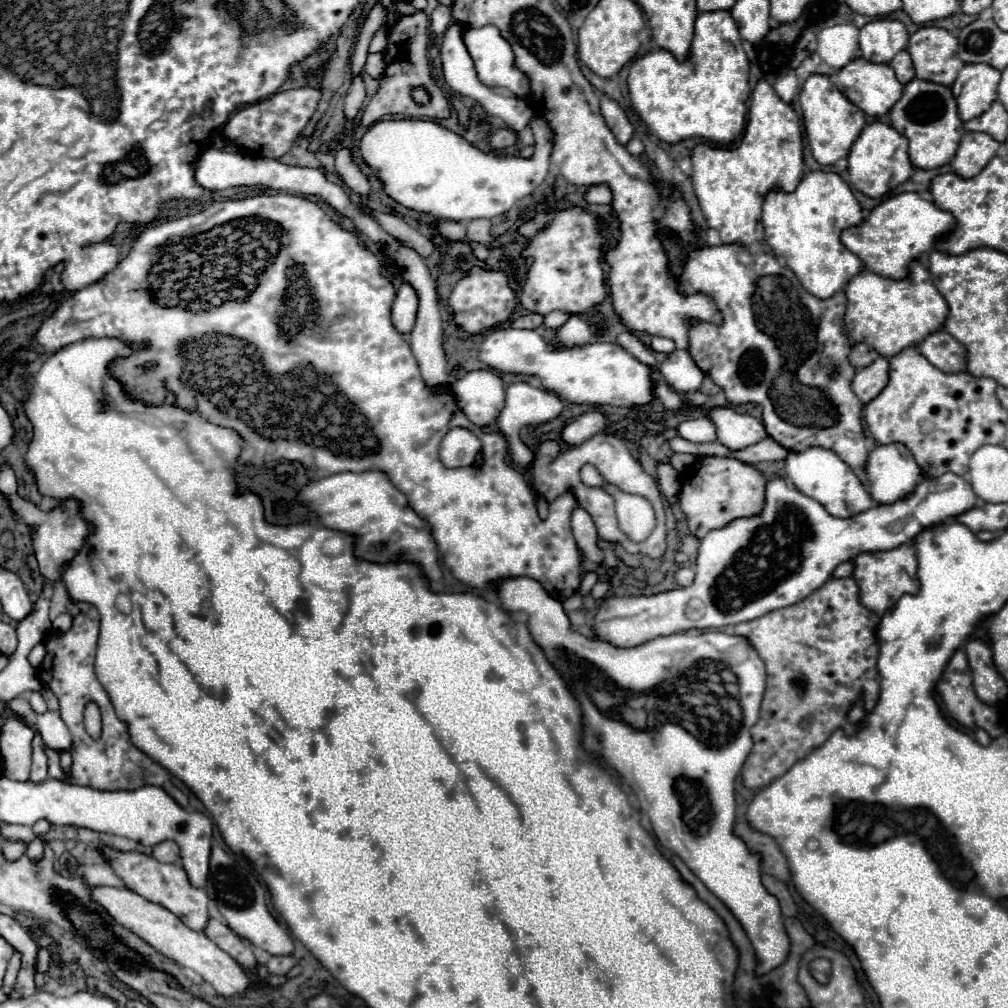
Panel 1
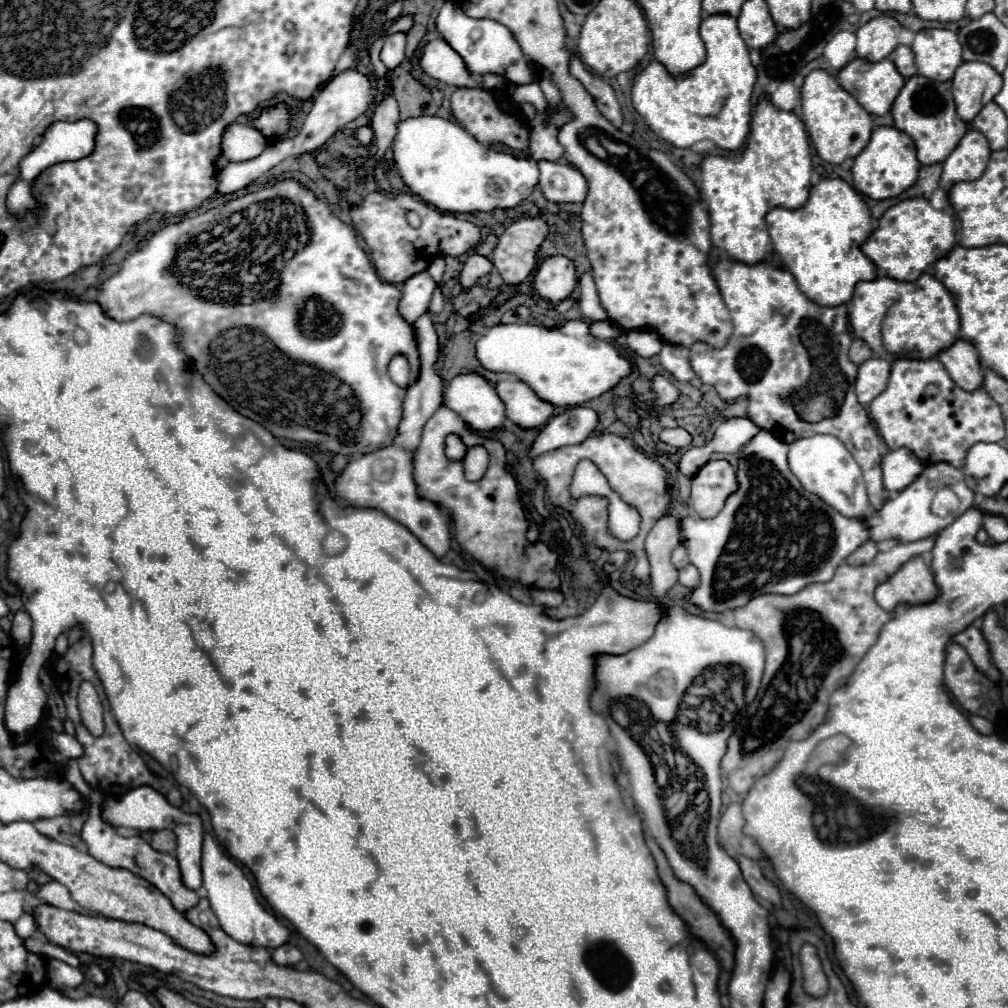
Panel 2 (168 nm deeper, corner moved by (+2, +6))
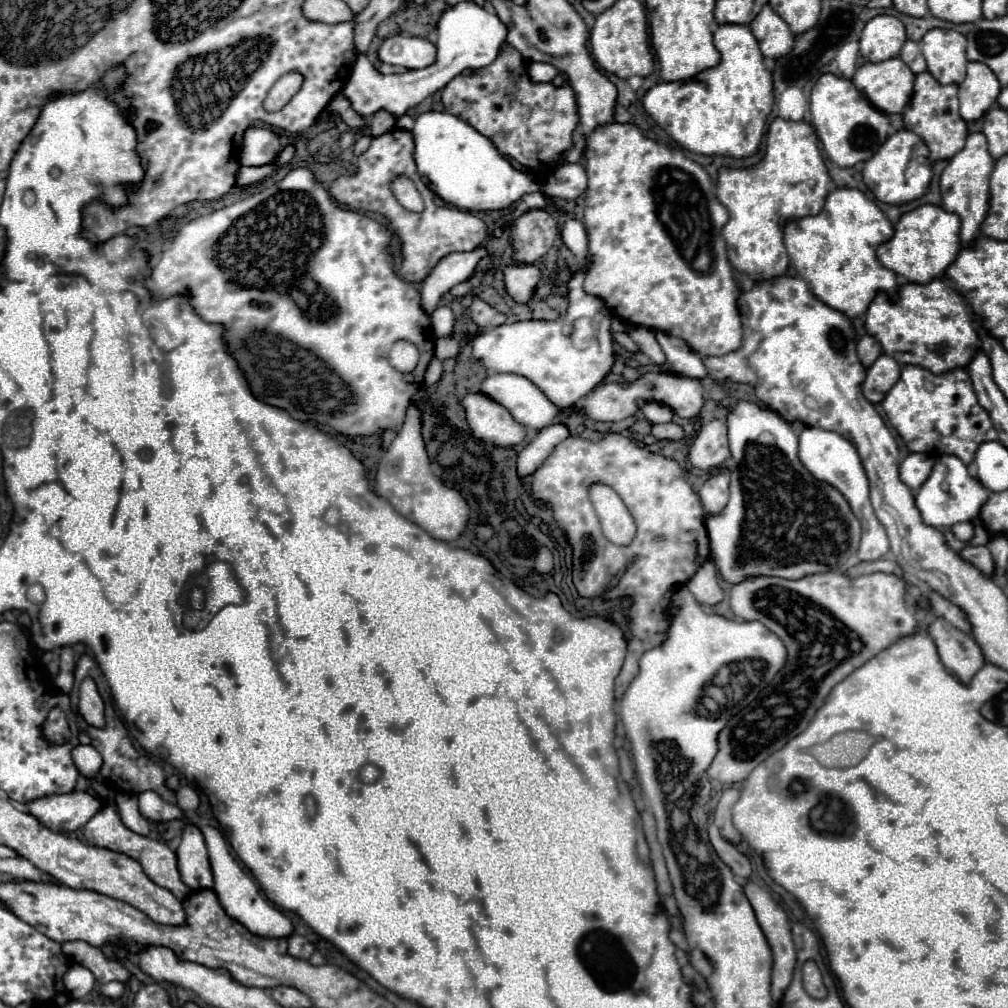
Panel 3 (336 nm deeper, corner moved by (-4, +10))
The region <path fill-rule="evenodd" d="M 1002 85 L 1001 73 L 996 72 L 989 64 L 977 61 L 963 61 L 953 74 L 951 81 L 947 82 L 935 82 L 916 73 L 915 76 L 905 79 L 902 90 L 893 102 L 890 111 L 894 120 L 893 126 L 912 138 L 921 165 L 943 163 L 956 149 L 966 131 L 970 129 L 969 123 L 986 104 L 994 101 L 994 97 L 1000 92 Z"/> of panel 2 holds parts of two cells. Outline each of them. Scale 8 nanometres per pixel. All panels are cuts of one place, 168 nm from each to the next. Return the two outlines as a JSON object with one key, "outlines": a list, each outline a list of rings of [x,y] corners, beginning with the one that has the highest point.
{"outlines":[[[[963,61],[951,79],[951,92],[956,112],[962,120],[970,123],[1000,92],[1003,80],[1001,73],[984,62]]],[[[916,73],[905,79],[902,90],[893,102],[890,111],[893,126],[912,138],[921,165],[943,163],[970,129],[969,123],[962,120],[956,112],[951,88],[951,81],[935,82]]]]}

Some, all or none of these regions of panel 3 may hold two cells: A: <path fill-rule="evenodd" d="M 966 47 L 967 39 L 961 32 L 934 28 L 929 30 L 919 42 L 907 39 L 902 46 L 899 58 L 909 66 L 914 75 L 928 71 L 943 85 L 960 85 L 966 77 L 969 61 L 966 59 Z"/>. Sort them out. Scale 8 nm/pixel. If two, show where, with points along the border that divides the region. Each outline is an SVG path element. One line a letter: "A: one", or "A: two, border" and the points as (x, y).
A: two, border (919, 42), (919, 48), (925, 59), (927, 70)

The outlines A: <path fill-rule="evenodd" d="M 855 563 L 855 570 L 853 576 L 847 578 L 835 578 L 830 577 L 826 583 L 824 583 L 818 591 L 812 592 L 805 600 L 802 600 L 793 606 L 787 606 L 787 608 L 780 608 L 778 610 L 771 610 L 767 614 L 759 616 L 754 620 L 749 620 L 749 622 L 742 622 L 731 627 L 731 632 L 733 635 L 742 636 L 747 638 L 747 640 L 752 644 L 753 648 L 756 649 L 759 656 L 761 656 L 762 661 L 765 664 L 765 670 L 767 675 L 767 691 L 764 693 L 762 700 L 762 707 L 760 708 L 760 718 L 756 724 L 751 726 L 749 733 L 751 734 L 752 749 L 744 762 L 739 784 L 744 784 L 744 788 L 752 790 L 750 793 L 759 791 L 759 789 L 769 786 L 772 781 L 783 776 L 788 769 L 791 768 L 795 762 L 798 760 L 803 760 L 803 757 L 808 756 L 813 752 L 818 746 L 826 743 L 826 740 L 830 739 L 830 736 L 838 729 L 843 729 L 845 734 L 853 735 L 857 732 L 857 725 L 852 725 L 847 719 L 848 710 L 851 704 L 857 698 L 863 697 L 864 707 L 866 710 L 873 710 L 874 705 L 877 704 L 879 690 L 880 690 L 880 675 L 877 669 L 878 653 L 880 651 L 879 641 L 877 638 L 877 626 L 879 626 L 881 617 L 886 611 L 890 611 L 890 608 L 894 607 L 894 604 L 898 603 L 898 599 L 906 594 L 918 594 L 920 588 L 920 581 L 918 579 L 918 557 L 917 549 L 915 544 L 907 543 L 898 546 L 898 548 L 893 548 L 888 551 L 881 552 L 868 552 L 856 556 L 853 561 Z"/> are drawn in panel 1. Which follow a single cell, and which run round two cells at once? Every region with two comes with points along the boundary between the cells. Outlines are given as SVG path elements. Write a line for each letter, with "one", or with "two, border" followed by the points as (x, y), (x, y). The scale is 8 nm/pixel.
A: two, border (853, 576), (858, 586), (859, 600), (880, 617)

